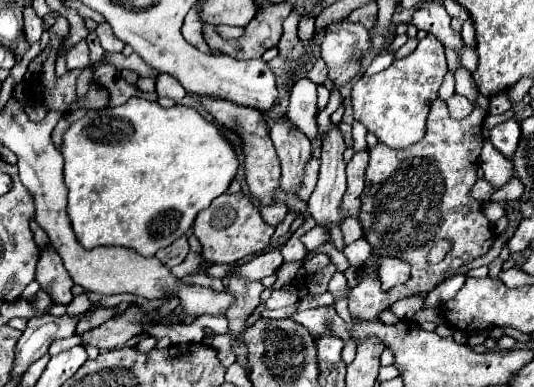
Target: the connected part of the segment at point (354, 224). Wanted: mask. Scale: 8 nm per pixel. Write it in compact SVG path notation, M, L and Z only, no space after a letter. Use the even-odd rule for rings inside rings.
M349 217L345 219L343 224L341 224L341 232L343 232L343 240L345 240L345 244L351 244L351 242L363 238L363 230L361 230L357 218Z

